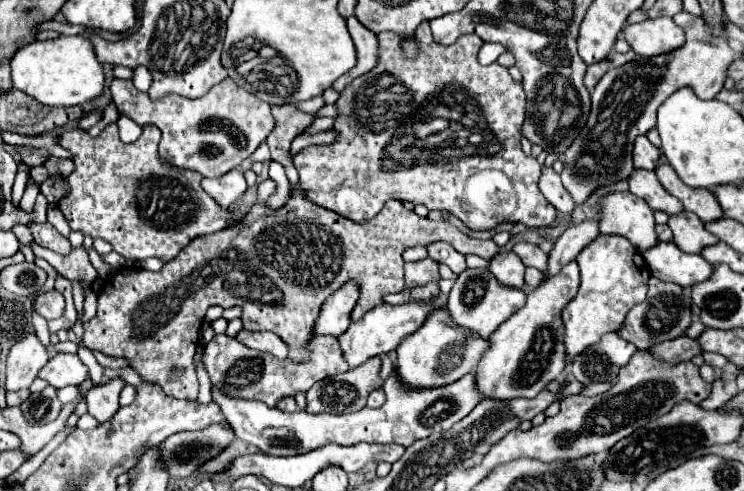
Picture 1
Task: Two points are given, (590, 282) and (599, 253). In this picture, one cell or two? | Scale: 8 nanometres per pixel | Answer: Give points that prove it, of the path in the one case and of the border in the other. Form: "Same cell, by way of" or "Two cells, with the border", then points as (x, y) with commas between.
Same cell, by way of (595, 282)

